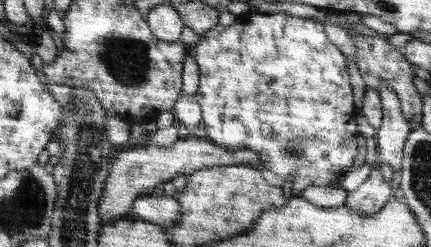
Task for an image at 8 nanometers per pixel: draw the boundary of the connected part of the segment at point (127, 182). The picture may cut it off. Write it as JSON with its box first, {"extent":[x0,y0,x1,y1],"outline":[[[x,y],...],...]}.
{"extent":[98,135,269,225],"outline":[[[193,135],[179,139],[170,147],[149,145],[118,148],[113,154],[109,174],[105,179],[100,203],[98,203],[100,225],[126,217],[139,196],[152,194],[157,185],[171,182],[179,175],[189,177],[194,172],[199,172],[199,169],[231,165],[249,165],[253,169],[269,173],[267,168],[263,168],[263,164],[264,162],[259,162],[259,155],[250,149],[239,151],[223,150],[215,143]]]}

